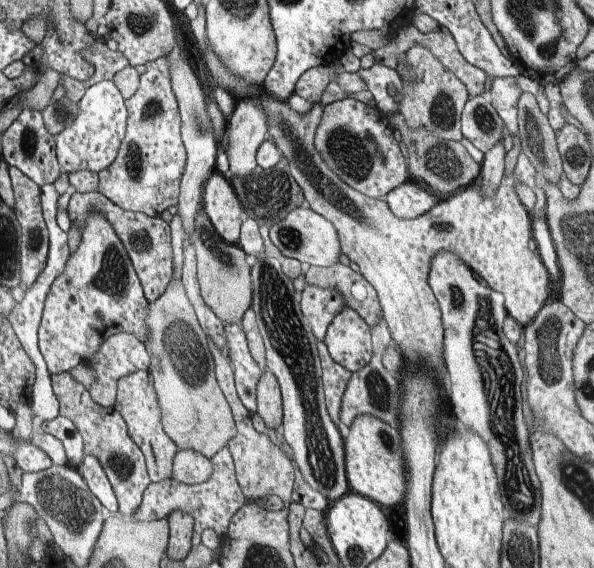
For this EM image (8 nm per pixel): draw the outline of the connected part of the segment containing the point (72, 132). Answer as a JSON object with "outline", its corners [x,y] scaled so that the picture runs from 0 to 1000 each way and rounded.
{"outline":[[[190,143],[157,148],[133,176],[130,202],[118,222],[93,238],[94,275],[104,301],[111,305],[150,299],[160,305],[177,299],[194,282],[214,227],[210,174]]]}

